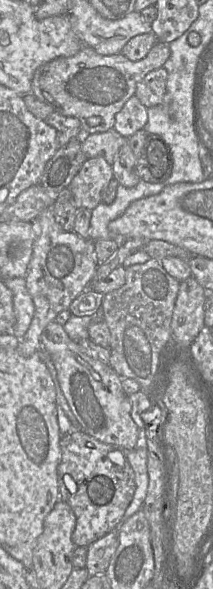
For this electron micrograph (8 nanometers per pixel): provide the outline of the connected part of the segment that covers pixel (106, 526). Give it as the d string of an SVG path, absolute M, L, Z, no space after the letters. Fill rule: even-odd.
M83 431L61 436L59 446L61 461L57 467L57 477L60 500L71 507L76 517L76 525L71 537L72 542L78 547L88 547L120 525L125 511L133 499L136 490L135 473L123 452L129 449L100 442ZM65 474L70 474L76 481L78 488L75 494L71 494L66 488L63 481Z

